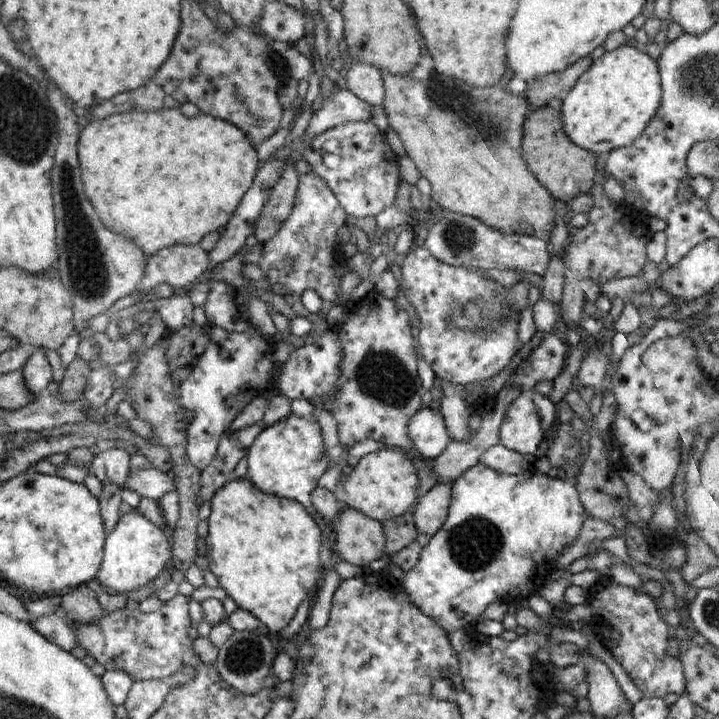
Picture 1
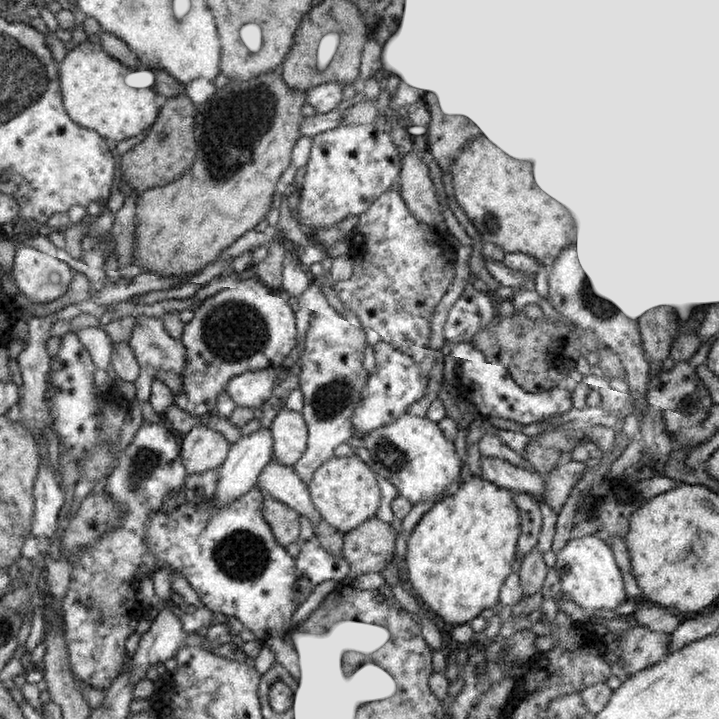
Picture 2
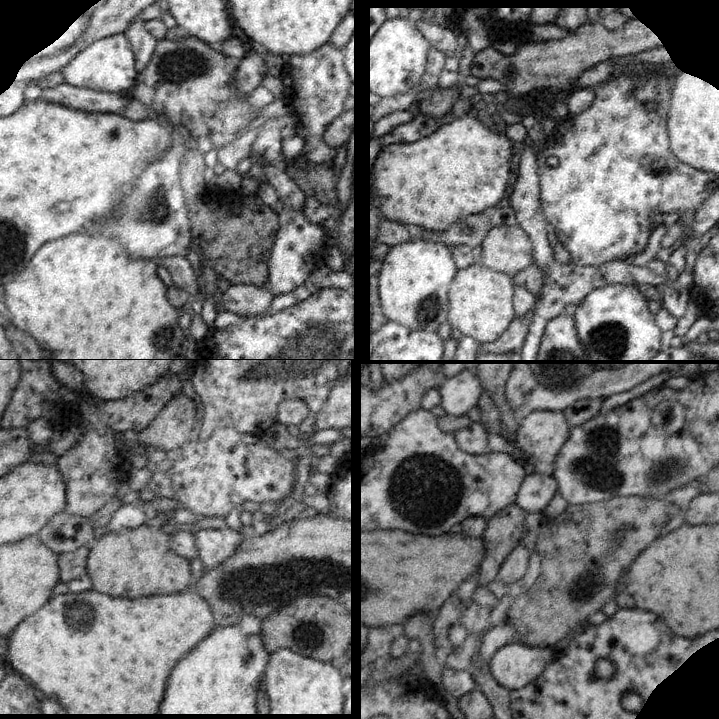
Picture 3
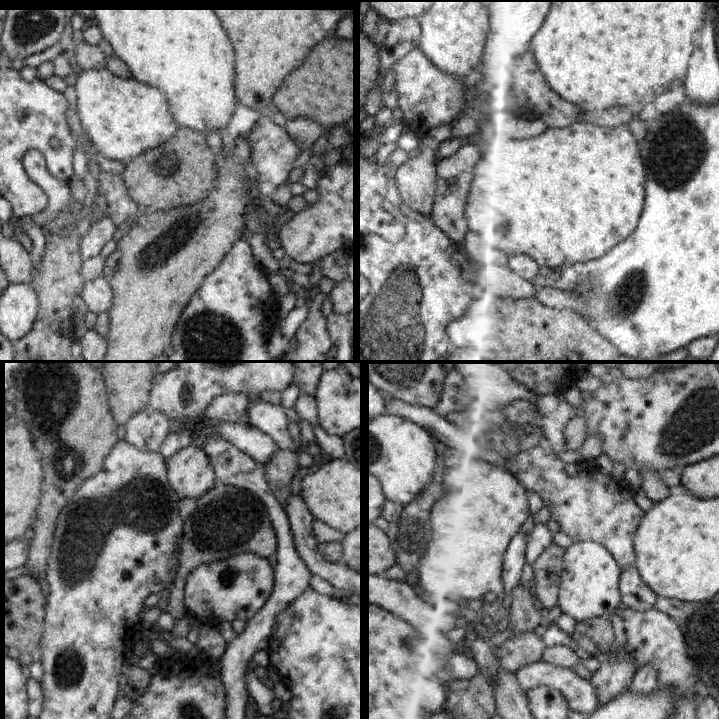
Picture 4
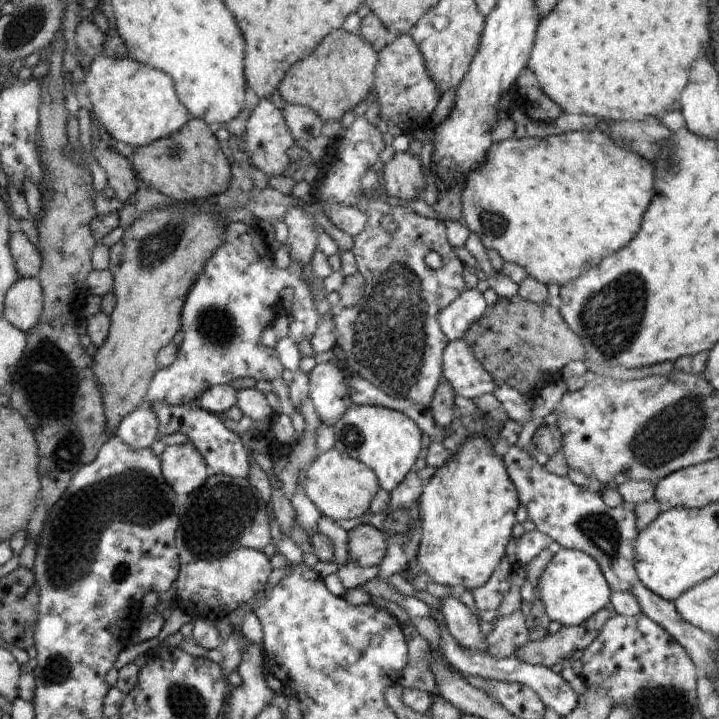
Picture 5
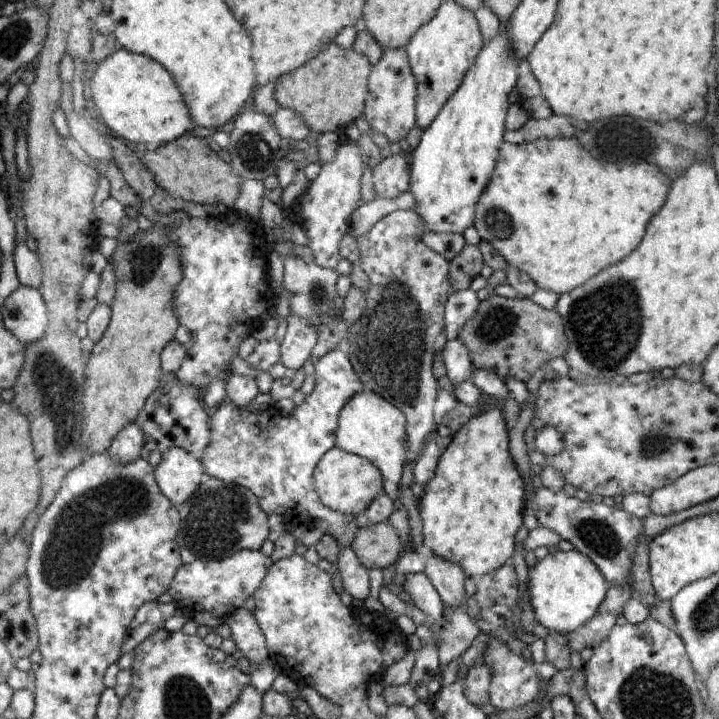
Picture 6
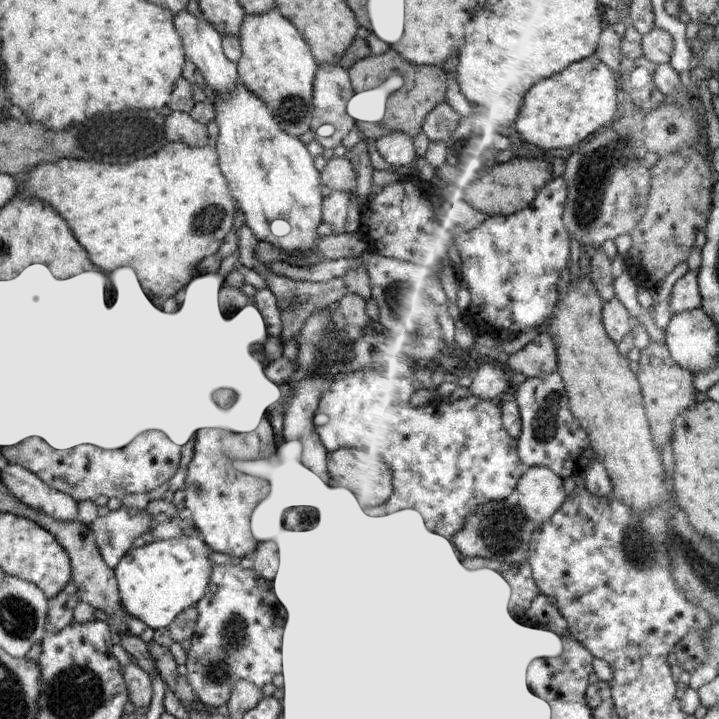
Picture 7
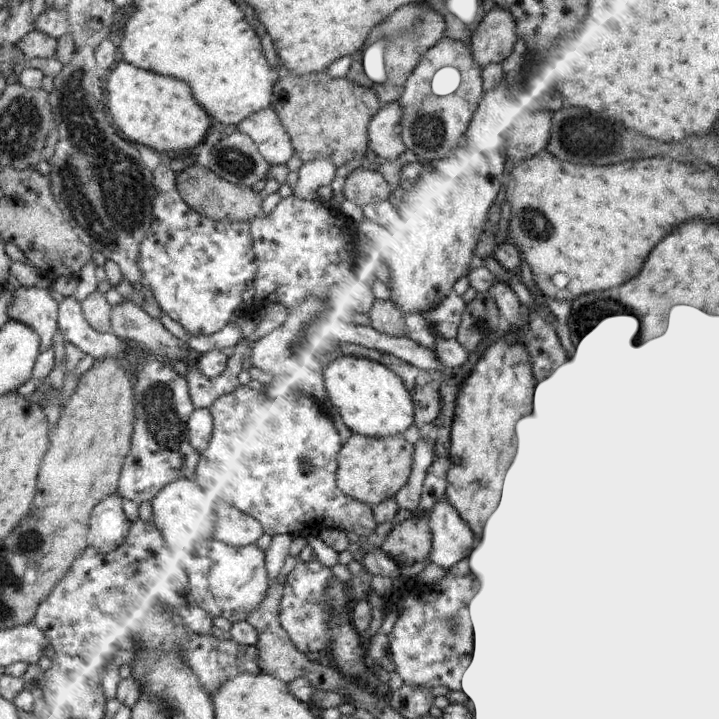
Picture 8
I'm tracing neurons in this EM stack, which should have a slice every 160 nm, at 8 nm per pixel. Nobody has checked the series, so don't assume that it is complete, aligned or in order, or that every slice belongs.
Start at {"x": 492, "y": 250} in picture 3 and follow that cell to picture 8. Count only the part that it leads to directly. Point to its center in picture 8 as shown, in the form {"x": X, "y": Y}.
{"x": 413, "y": 539}

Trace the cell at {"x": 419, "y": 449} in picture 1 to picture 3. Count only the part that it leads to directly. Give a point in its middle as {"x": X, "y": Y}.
{"x": 459, "y": 394}

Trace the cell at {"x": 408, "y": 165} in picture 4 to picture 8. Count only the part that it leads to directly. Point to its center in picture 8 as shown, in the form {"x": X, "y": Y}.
{"x": 363, "y": 187}

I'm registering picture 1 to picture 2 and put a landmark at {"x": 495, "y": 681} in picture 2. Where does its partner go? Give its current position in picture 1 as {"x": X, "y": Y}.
{"x": 228, "y": 671}

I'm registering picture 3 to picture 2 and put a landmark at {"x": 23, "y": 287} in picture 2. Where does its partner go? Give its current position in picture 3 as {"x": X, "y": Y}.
{"x": 527, "y": 677}

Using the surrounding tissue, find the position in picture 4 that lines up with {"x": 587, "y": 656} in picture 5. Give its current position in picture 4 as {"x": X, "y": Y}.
{"x": 597, "y": 654}

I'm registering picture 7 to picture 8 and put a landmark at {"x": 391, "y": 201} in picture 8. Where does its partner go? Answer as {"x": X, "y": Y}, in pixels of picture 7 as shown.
{"x": 325, "y": 188}

